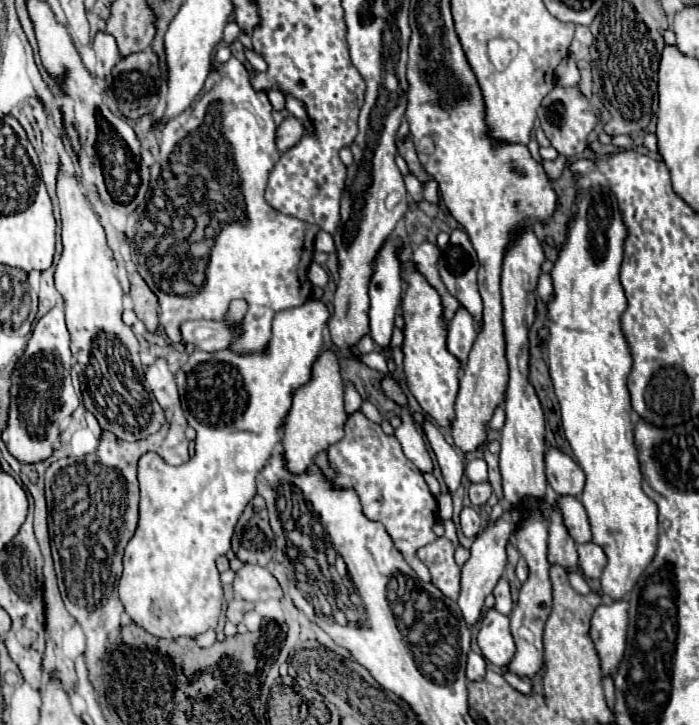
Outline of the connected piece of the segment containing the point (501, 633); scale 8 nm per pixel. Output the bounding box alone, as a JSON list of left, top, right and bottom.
[478,607,516,667]

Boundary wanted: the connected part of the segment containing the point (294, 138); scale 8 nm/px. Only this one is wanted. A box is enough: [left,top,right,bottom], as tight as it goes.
[276,115,304,151]

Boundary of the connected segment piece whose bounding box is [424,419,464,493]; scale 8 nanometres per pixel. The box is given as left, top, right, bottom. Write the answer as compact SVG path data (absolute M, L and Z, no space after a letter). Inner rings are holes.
M426 419L424 423L424 433L434 449L434 455L438 459L438 465L442 469L442 475L444 475L444 481L448 487L450 493L454 493L458 487L460 487L460 479L464 475L464 461L462 457L444 441L442 433Z

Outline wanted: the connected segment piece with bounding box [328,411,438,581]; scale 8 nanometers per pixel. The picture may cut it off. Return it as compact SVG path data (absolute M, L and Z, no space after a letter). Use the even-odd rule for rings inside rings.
M360 411L350 415L346 421L346 435L342 441L328 449L330 463L336 469L334 483L340 487L352 487L360 501L362 511L368 519L384 523L388 527L396 549L404 555L408 565L418 573L420 579L430 581L428 567L418 559L418 549L436 541L432 525L436 523L436 499L430 493L422 473L406 459L396 437L388 437L380 425L368 421Z

